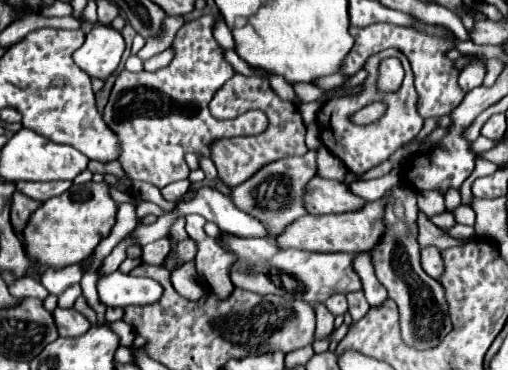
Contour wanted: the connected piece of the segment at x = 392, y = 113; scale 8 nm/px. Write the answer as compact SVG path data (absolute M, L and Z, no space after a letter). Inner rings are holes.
M390 48L390 50L382 50L374 56L370 56L364 64L364 70L368 72L366 80L362 82L362 90L360 94L354 94L354 96L336 96L332 100L328 100L322 110L318 112L318 128L320 128L320 138L322 138L322 144L326 144L326 148L338 156L346 168L350 172L368 172L370 168L376 168L380 166L382 162L386 162L402 144L408 144L410 140L414 140L418 136L418 132L422 130L424 119L421 118L418 112L416 112L416 90L414 90L414 84L412 84L412 74L410 74L410 64L408 64L408 58L396 50L396 48ZM386 56L398 56L402 60L402 66L406 70L406 76L404 76L404 82L400 86L398 92L390 92L390 94L380 94L376 92L376 70L378 70L378 62ZM372 102L382 102L386 104L386 112L380 120L376 120L374 124L354 124L350 120L352 114L356 114L358 110L362 110L364 106L372 104Z

